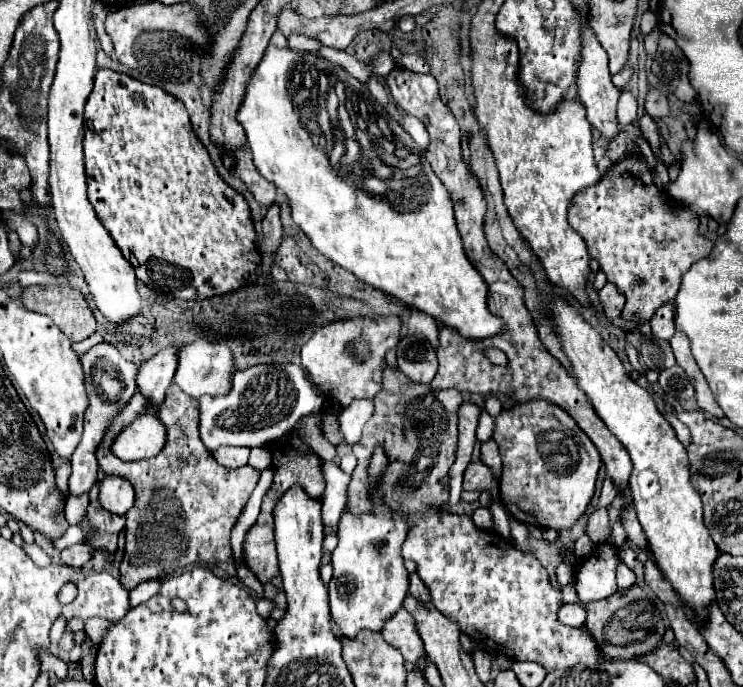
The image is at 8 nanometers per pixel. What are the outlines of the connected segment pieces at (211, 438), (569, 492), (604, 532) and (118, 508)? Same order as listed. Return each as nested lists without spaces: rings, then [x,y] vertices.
[[[257,364],[231,376],[231,390],[221,396],[199,398],[199,430],[209,450],[217,446],[265,446],[291,432],[307,414],[321,410],[325,396],[297,364]]]
[[[529,400],[523,404],[515,404],[509,410],[503,410],[495,418],[493,440],[497,442],[503,460],[503,474],[499,480],[501,504],[509,514],[519,514],[511,518],[515,518],[521,524],[553,528],[557,532],[571,530],[571,526],[585,514],[587,506],[591,504],[591,498],[595,494],[597,472],[601,466],[597,448],[573,422],[573,418],[569,418],[565,410],[559,410],[559,406],[553,406],[545,400]]]
[[[601,508],[589,516],[587,534],[593,542],[605,542],[611,536],[611,524],[609,524],[607,508]]]
[[[105,474],[97,482],[99,482],[99,504],[107,512],[123,516],[133,506],[135,492],[125,478]]]

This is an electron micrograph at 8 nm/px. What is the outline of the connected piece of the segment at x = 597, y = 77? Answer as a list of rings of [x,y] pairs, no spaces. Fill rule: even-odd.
[[[585,28],[583,32],[583,50],[581,50],[581,62],[579,62],[579,70],[577,70],[577,86],[579,86],[579,102],[587,112],[587,120],[591,122],[593,128],[597,128],[609,142],[613,142],[613,138],[619,132],[629,130],[629,126],[619,124],[619,120],[615,118],[615,110],[617,110],[617,100],[621,90],[611,82],[611,72],[607,68],[607,54],[605,50],[599,46],[597,38],[593,36],[593,32],[589,28]]]

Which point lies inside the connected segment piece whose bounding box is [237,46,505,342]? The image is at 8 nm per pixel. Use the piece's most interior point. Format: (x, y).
(370, 203)

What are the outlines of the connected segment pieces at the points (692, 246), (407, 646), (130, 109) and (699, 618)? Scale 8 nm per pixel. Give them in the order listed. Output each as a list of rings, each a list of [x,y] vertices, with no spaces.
[[[631,156],[613,164],[597,186],[575,196],[569,224],[583,236],[589,256],[597,258],[607,280],[627,296],[623,318],[635,322],[649,320],[661,304],[675,298],[681,276],[713,248],[713,242],[697,232],[697,214],[691,210],[671,212],[669,194],[655,188],[647,164]]]
[[[405,608],[395,612],[383,624],[381,636],[385,638],[385,642],[389,646],[397,648],[403,654],[405,662],[409,662],[409,664],[415,664],[419,658],[425,656],[423,646],[421,646],[421,638],[417,634],[417,628],[413,622],[413,616]]]
[[[99,70],[85,104],[83,150],[89,202],[105,230],[117,242],[117,248],[133,264],[137,280],[155,292],[165,292],[181,300],[227,296],[253,284],[273,286],[271,276],[261,272],[263,254],[257,244],[249,204],[219,176],[181,100],[157,86],[141,84],[127,74]]]
[[[553,298],[549,308],[557,318],[555,326],[559,338],[565,354],[571,360],[581,390],[587,394],[595,412],[627,448],[633,460],[629,488],[637,518],[647,536],[651,558],[661,570],[663,578],[669,580],[681,602],[691,610],[695,622],[705,624],[711,614],[711,604],[715,602],[713,564],[719,550],[703,524],[701,498],[689,482],[687,452],[681,448],[673,428],[657,410],[651,394],[629,378],[617,354],[581,318],[581,314],[559,298]]]

